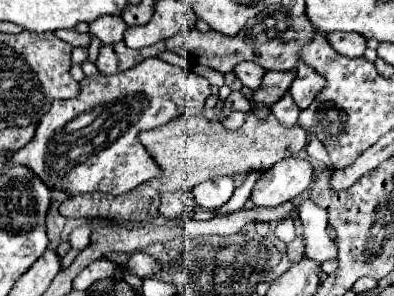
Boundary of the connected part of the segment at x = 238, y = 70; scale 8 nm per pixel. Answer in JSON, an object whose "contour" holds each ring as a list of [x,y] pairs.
{"contour":[[[243,61],[243,63],[235,65],[233,73],[243,81],[245,87],[249,87],[249,89],[255,91],[259,87],[259,83],[261,83],[261,77],[263,77],[265,69],[259,67],[259,65],[255,65],[255,63],[251,63],[251,61]]]}

